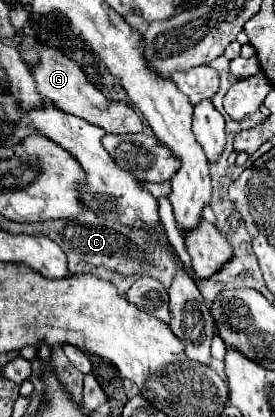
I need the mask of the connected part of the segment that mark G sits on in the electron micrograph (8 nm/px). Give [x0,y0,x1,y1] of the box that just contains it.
[30,42,142,134]

